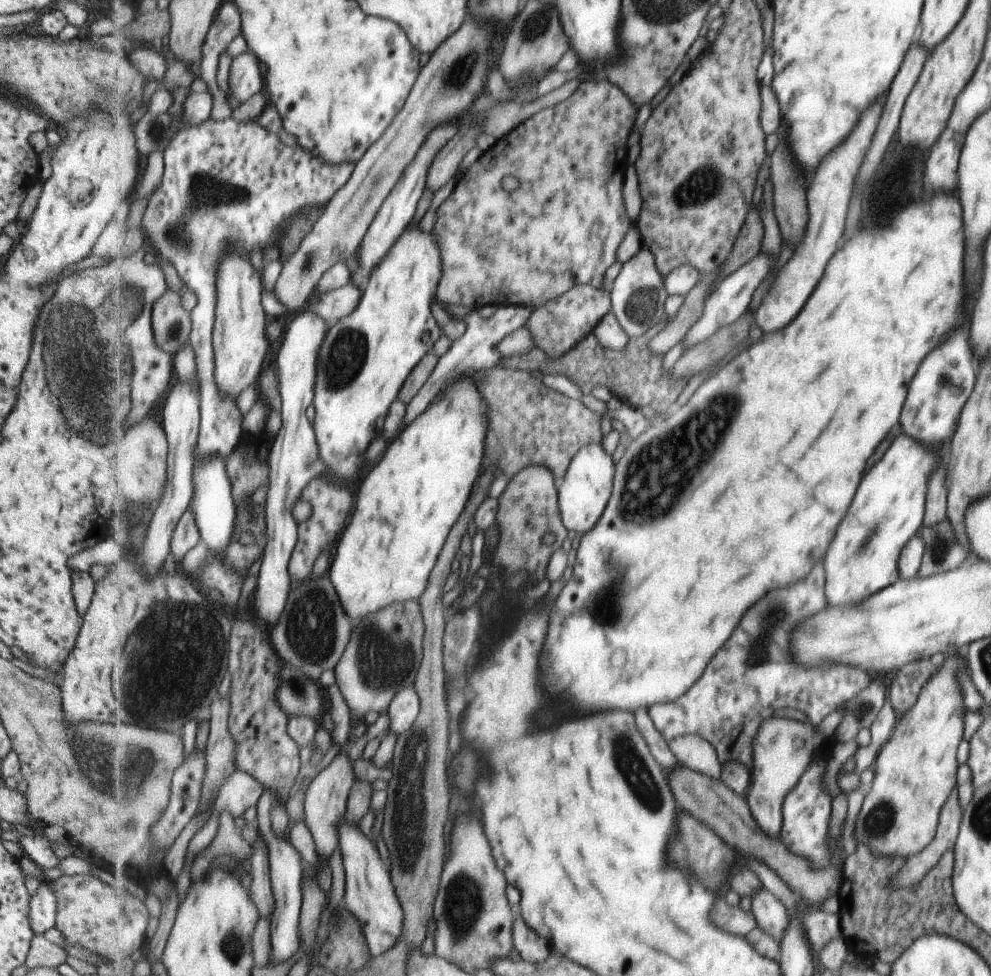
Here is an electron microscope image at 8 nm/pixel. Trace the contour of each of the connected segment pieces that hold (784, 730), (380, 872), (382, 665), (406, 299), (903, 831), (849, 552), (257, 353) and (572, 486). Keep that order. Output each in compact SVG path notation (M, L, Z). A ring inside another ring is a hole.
M771 716L761 724L761 730L753 740L753 782L748 792L748 804L759 828L767 836L779 836L782 828L781 802L785 792L795 786L805 768L813 765L823 742L825 738L809 722Z
M344 818L337 828L339 832L339 844L345 852L345 870L347 870L347 892L345 902L347 908L355 914L355 918L363 924L363 930L369 938L372 957L381 956L391 952L400 942L405 923L405 912L401 908L401 902L395 894L393 880L389 872L385 870L381 856L373 842L361 832L356 822L348 822Z
M420 600L397 602L379 610L379 612L375 612L375 614L369 614L367 618L363 618L362 623L359 620L354 621L351 643L347 646L344 657L341 658L335 669L337 672L335 683L345 697L350 709L351 728L357 726L359 722L365 723L365 714L368 712L377 712L378 714L385 712L403 688L409 688L409 686L416 684L424 660L425 632L427 630Z
M409 226L409 228L405 230L405 234L403 234L401 240L399 240L399 242L395 242L395 246L393 246L393 250L391 250L389 256L385 256L385 258L381 260L379 268L377 268L377 270L373 270L371 280L369 280L369 285L362 294L362 300L360 301L357 310L355 310L355 312L353 312L350 316L332 323L330 330L327 332L327 336L325 336L325 340L323 340L323 346L321 346L321 350L319 350L319 364L317 364L317 382L315 382L314 399L316 417L314 419L314 428L320 447L321 460L329 466L329 470L331 470L331 472L329 472L328 475L331 476L333 481L344 484L346 481L352 481L354 478L359 478L358 474L367 470L367 450L369 450L371 442L383 434L383 432L381 432L384 428L383 424L385 424L385 420L387 419L387 416L389 416L389 412L395 403L395 400L400 398L401 390L403 390L405 382L408 381L409 376L413 373L413 370L420 365L421 360L423 360L429 352L433 351L435 342L441 338L441 328L437 326L437 322L435 322L435 316L433 316L431 308L433 308L433 300L436 298L436 293L443 276L444 272L441 248L439 248L437 238L433 236L432 231L423 232L421 228L413 228L413 226Z
M947 656L927 678L915 704L897 717L891 738L877 752L874 776L856 820L855 841L865 844L873 858L918 854L933 838L937 814L955 786L955 750L963 732L963 702L957 686L959 656Z
M897 431L897 436L889 444L889 450L885 450L885 458L881 462L875 462L869 472L865 474L865 482L859 484L855 497L851 501L849 512L839 523L839 530L829 542L829 554L824 556L822 567L824 568L824 595L828 606L857 606L861 602L872 597L874 593L889 588L897 578L897 556L908 543L909 538L920 530L924 517L924 502L927 500L928 481L931 472L939 466L939 454L931 448L925 448L921 442L905 436Z
M235 252L227 254L221 258L217 270L219 302L214 327L215 382L225 396L236 402L237 396L245 388L258 386L272 343L267 335L267 314L261 304L262 276L249 258L243 258Z
M592 443L577 452L561 486L561 515L569 531L585 535L595 529L612 499L615 479L615 460L602 444Z

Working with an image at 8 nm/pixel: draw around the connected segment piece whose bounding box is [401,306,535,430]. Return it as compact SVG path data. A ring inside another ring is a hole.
M501 306L497 308L497 312L490 318L483 318L477 326L466 326L466 331L459 339L454 340L450 349L440 356L440 360L436 370L433 372L429 381L424 388L411 400L407 405L407 414L405 420L401 424L401 430L407 428L410 423L413 423L435 400L438 399L442 390L457 377L461 377L466 373L476 372L479 370L489 370L489 368L499 367L501 364L502 353L499 349L499 344L509 334L526 327L527 320L531 318L531 314L535 312L535 307L531 306Z

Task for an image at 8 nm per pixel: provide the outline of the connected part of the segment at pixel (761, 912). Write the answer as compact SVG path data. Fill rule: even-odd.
M762 887L757 892L757 896L753 896L751 911L759 922L758 928L761 928L767 934L771 934L779 943L785 928L787 928L788 917L785 906L777 900L777 896L771 890Z

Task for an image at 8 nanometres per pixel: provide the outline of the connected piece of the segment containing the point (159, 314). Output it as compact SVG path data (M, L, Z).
M170 289L152 308L152 320L157 344L174 356L190 346L193 329L192 312L181 306L177 289Z

